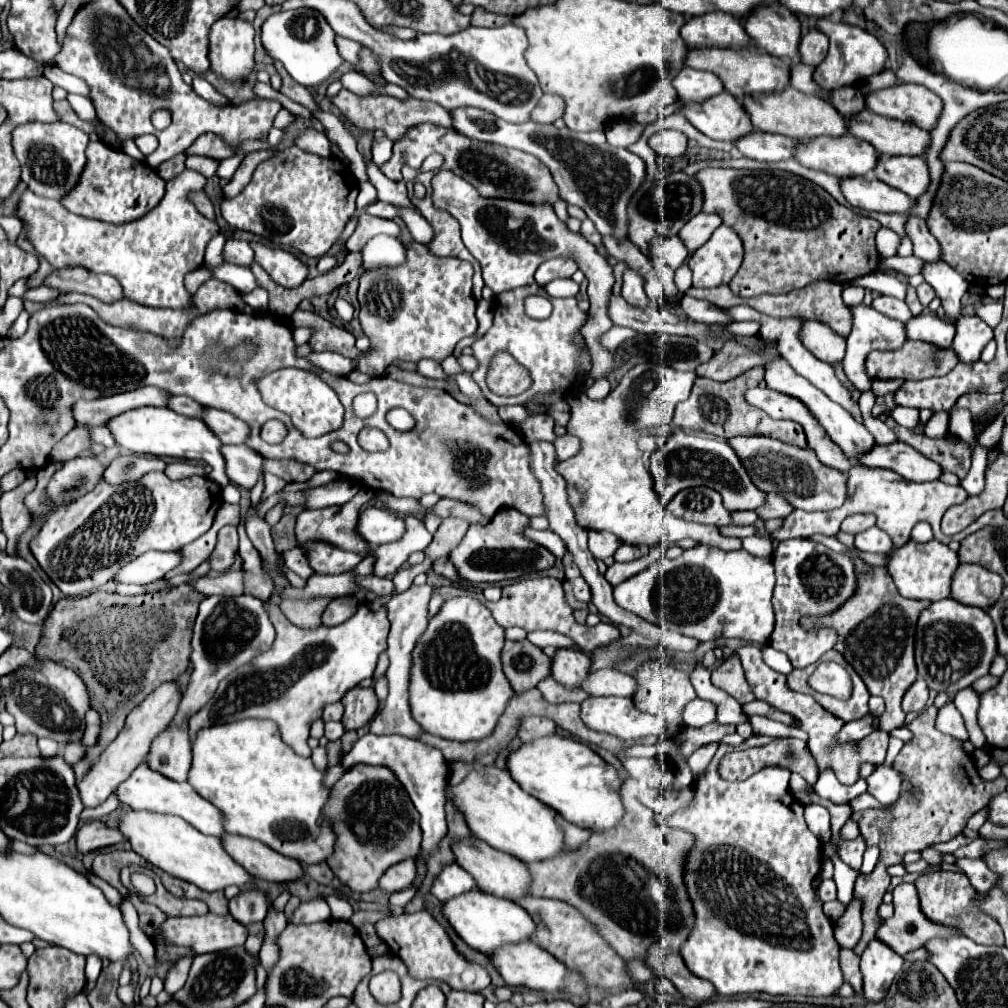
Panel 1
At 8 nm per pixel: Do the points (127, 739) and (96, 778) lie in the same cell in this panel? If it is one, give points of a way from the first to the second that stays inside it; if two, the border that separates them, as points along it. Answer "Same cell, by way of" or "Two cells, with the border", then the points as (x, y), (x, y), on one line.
Same cell, by way of (116, 760)

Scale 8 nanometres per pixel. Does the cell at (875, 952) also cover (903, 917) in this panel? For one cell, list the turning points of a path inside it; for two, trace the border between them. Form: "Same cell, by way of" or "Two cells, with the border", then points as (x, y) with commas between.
Two cells, with the border (874, 939), (880, 940), (880, 942), (883, 942), (886, 946), (889, 946), (892, 950), (894, 950), (896, 954), (903, 956)

